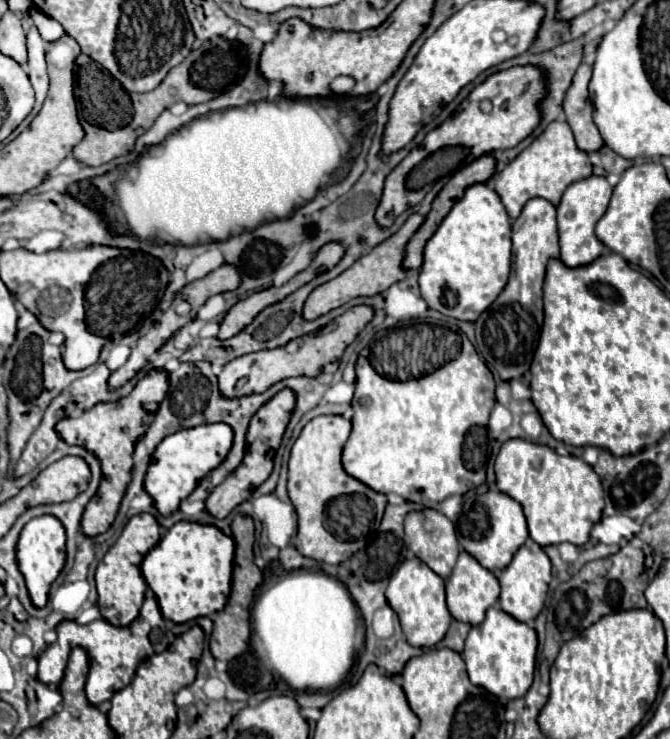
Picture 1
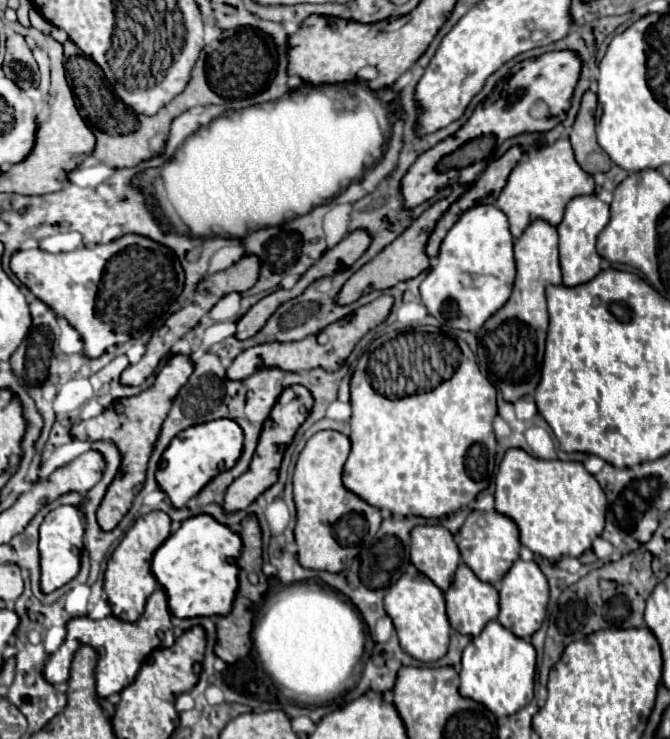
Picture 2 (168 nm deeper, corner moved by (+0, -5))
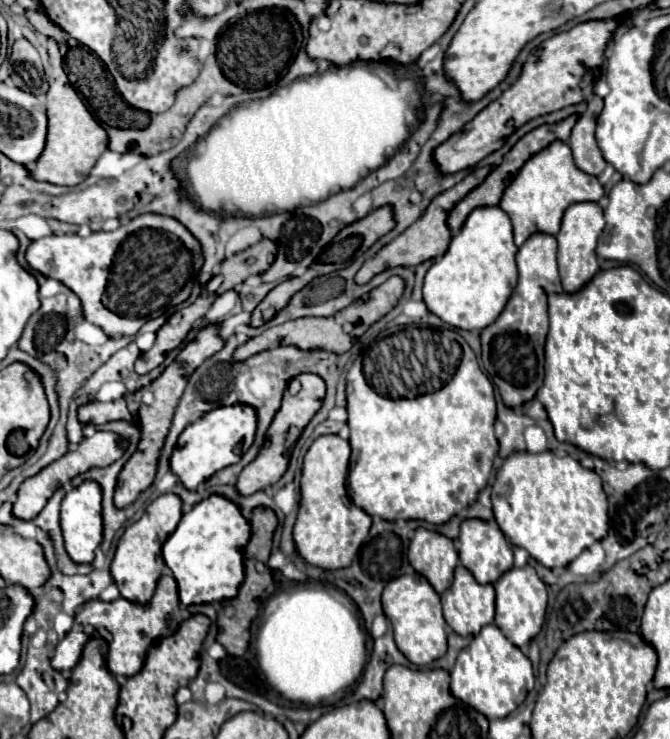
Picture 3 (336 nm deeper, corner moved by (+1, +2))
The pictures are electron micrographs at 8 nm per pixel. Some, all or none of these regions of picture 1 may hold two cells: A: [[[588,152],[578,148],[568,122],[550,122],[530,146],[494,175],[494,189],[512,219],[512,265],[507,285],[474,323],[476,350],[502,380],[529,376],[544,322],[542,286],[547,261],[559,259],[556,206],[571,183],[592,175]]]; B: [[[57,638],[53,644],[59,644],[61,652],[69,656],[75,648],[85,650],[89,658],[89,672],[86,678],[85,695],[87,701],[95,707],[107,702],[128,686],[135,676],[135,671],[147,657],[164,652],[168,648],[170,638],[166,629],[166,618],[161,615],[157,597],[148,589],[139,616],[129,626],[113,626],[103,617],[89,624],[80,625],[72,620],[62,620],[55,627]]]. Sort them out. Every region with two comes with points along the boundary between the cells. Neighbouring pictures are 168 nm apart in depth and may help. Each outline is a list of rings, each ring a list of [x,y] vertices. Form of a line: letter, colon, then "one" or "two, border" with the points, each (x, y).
A: two, border (555, 206), (545, 197), (532, 197), (520, 209), (518, 215), (512, 219)
B: one

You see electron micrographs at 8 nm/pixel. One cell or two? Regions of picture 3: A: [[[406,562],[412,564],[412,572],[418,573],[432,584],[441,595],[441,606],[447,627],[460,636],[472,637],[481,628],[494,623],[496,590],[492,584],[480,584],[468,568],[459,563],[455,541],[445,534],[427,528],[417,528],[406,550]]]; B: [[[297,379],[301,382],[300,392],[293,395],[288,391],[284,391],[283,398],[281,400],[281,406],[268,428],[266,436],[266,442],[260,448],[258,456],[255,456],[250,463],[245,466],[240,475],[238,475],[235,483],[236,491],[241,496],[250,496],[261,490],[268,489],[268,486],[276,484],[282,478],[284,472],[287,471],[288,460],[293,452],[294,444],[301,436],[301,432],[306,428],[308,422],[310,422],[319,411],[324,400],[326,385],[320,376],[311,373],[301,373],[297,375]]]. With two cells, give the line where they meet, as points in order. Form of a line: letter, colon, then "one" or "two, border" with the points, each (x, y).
A: two, border (459, 563), (453, 571), (451, 584), (441, 595)
B: one

